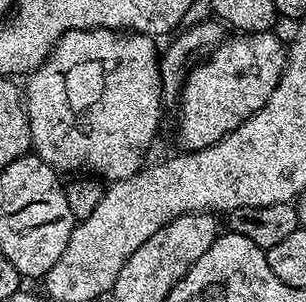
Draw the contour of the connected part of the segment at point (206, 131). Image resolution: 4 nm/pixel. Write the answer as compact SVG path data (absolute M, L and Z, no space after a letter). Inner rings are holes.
M273 31L234 34L231 40L230 37L223 39L213 52L197 61L187 71L186 80L180 85L182 101L178 104L178 140L185 151L195 152L220 142L225 136L232 134L232 130L252 118L252 114L260 111L268 102L268 98L272 98L272 90L276 90L286 68L288 51L284 40L282 44L281 38L274 35Z

